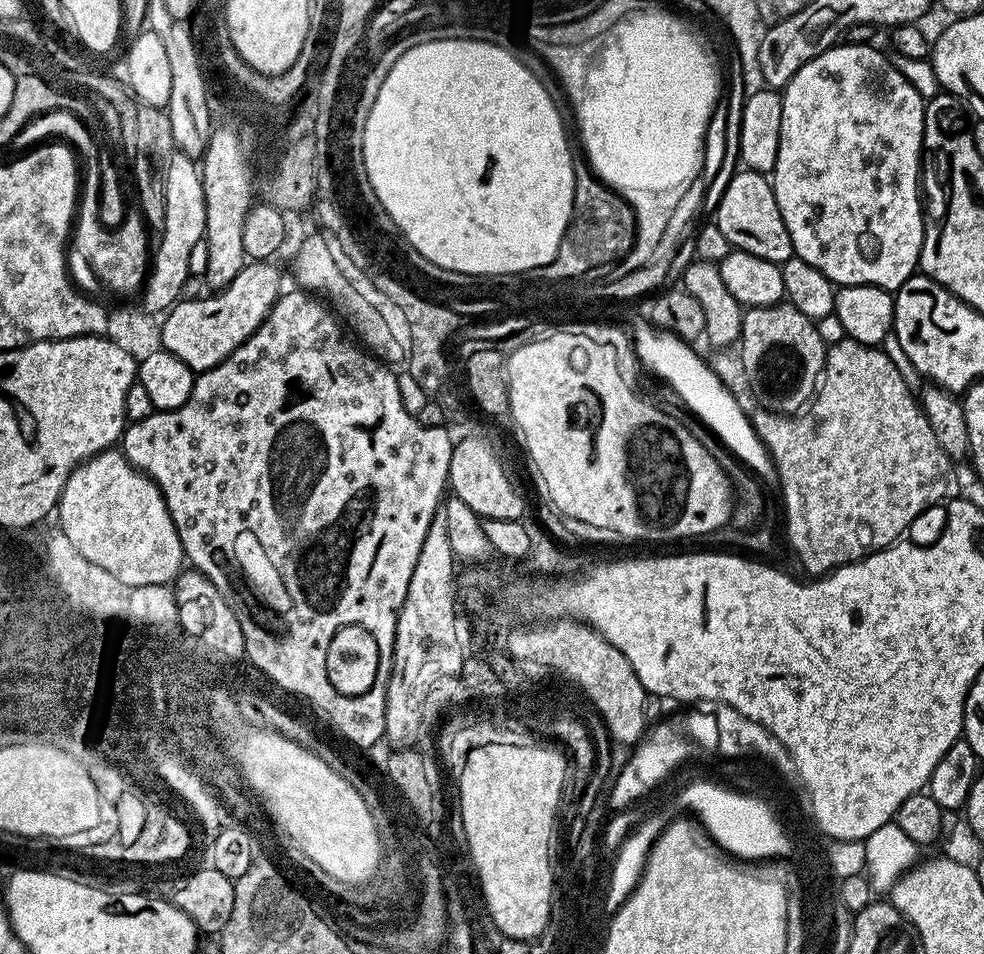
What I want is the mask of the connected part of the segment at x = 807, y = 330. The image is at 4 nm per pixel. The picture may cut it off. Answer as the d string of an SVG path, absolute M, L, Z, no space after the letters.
M789 302L747 309L742 318L739 348L738 363L746 368L759 407L791 415L811 401L824 370L826 349L815 319L802 314Z

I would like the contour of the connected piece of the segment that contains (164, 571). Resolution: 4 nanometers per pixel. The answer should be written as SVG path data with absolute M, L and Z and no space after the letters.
M123 451L99 452L83 464L77 465L68 475L68 481L60 492L58 516L59 512L58 527L65 532L77 555L88 560L90 564L109 571L115 578L121 579L128 589L159 584L171 585L185 567L184 547L178 538L178 530L170 518L159 486L139 468L135 468L124 457Z

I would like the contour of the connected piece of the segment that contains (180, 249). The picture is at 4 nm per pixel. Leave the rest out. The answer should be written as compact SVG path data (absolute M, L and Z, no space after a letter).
M177 151L168 159L168 166L163 173L164 185L164 226L159 233L160 245L155 245L154 255L150 260L144 292L143 311L167 313L168 309L179 300L182 282L189 276L190 250L194 242L203 240L206 226L206 206L204 205L204 181L201 169L193 157Z

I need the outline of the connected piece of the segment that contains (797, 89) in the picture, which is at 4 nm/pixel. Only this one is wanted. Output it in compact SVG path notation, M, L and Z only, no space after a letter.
M841 42L836 47L826 50L818 58L806 62L788 85L782 90L782 130L778 158L774 170L770 173L774 198L786 222L790 234L792 251L798 259L809 263L832 281L833 285L869 284L879 288L895 290L901 288L917 271L920 263L920 251L926 239L924 216L920 213L920 152L924 148L924 106L926 101L902 78L902 74L892 65L891 59L883 56L871 43L850 44Z

